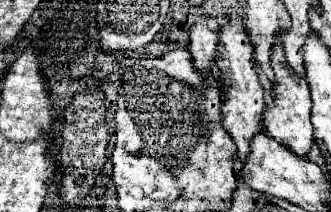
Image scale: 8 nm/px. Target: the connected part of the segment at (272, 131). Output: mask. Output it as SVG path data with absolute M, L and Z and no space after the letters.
M277 42L273 46L273 70L275 70L275 86L271 90L273 96L273 108L265 108L263 114L263 124L265 130L271 138L275 138L277 142L281 142L283 146L295 150L295 154L299 158L307 158L311 146L313 146L313 126L311 126L311 96L309 96L309 86L305 78L299 78L297 74L293 74L291 66L285 62L285 54L283 54L283 46L281 42Z

